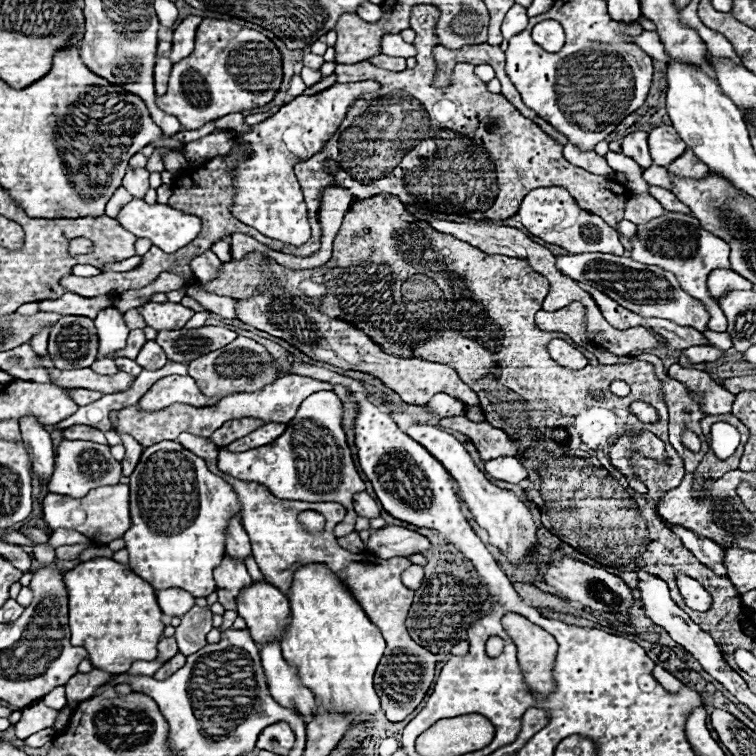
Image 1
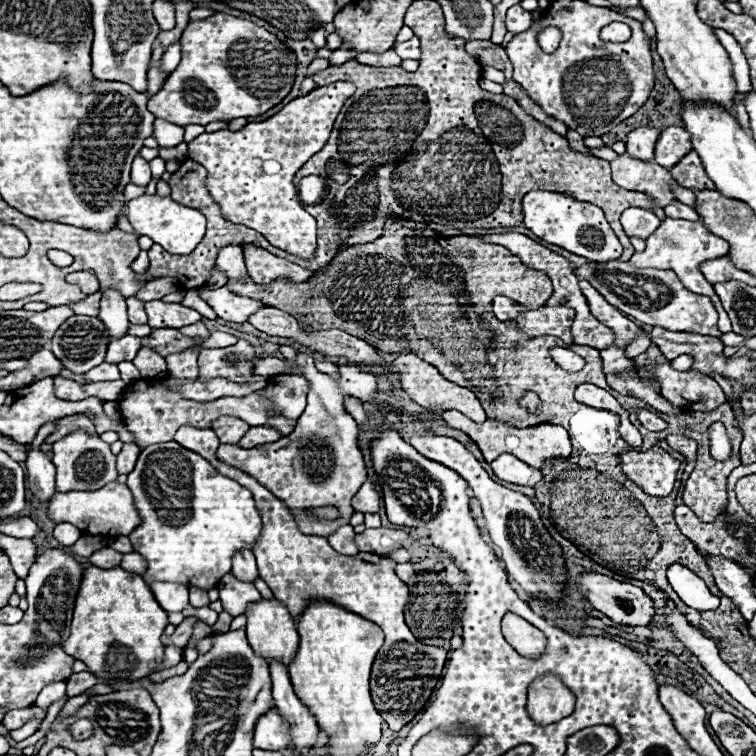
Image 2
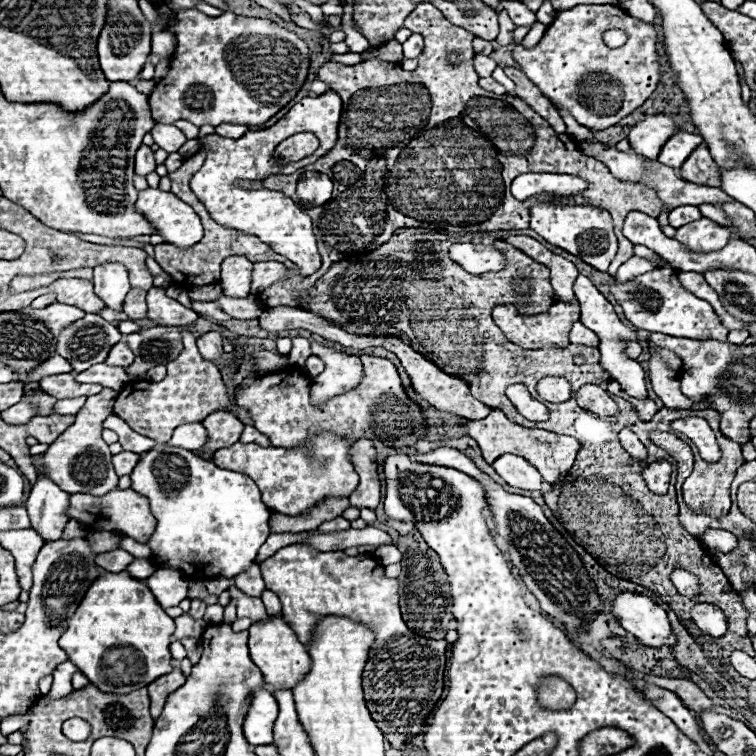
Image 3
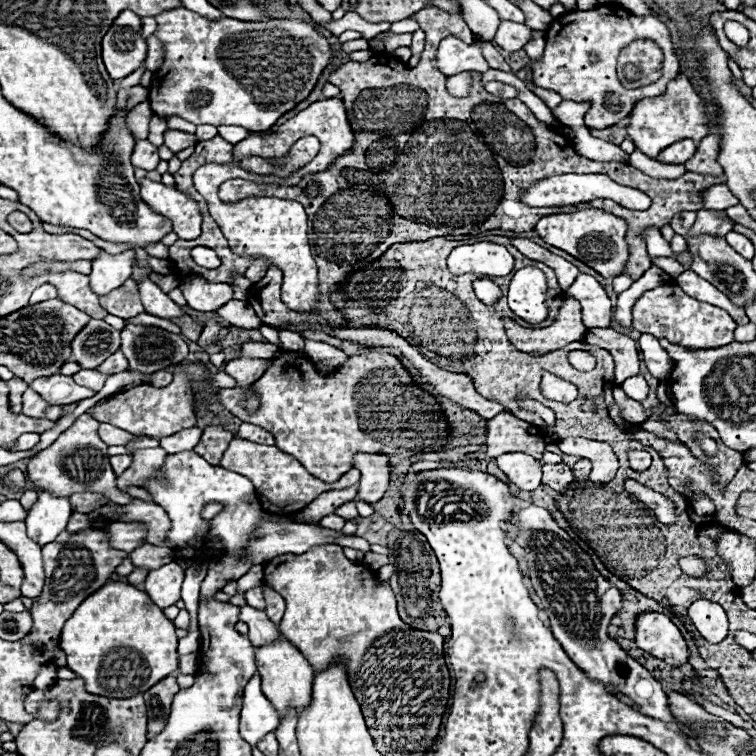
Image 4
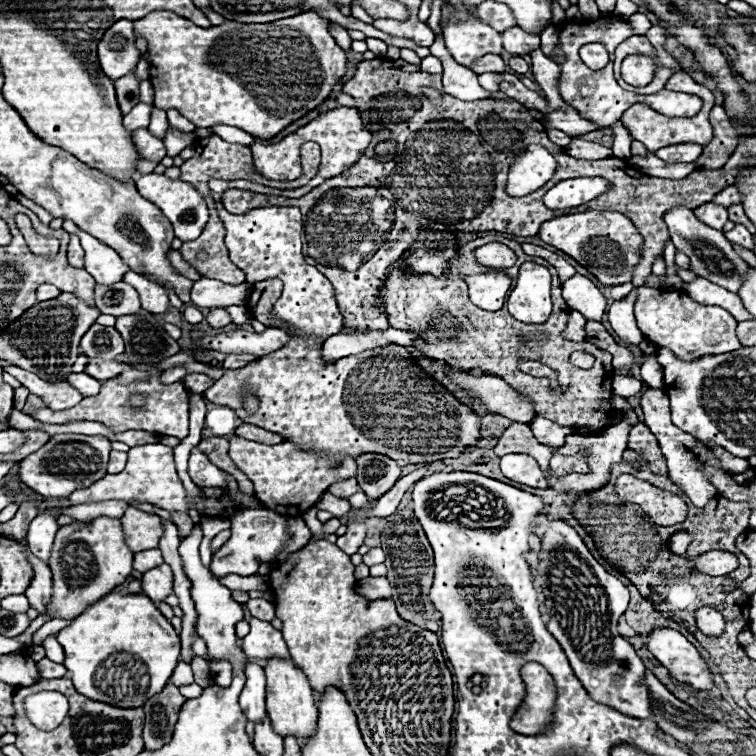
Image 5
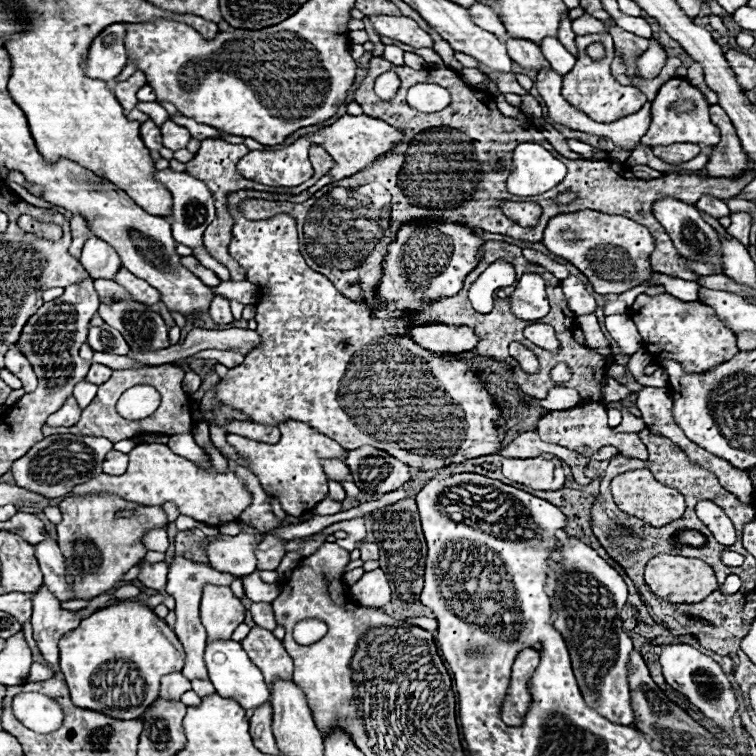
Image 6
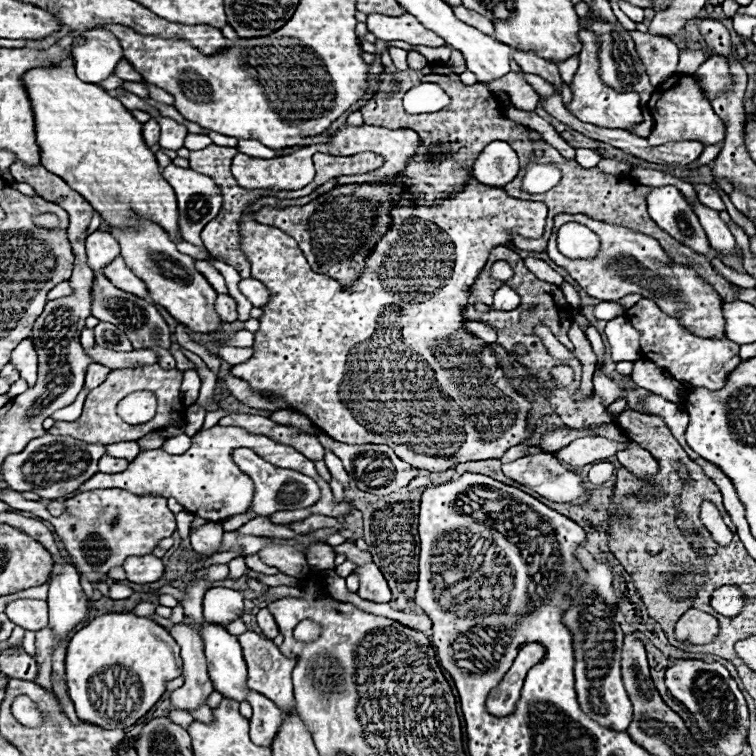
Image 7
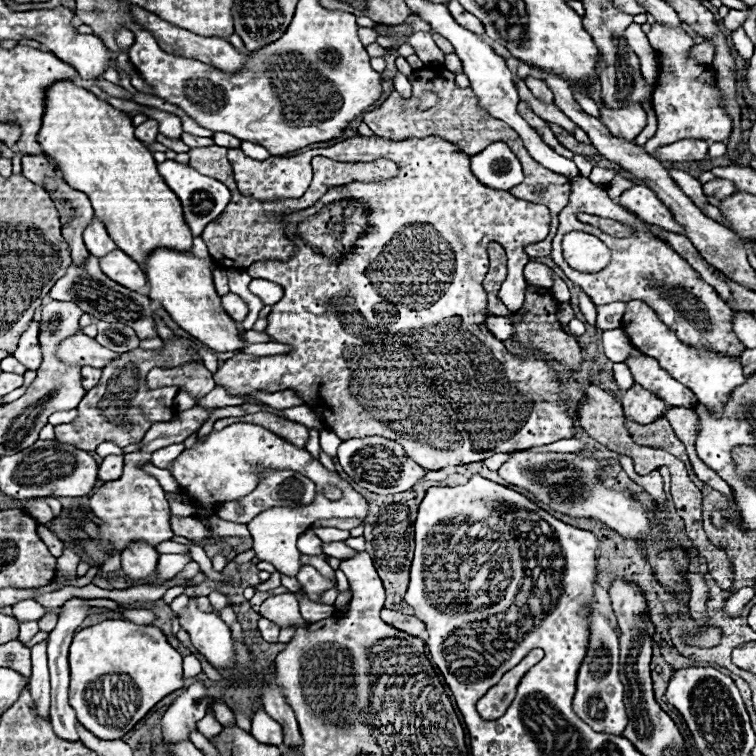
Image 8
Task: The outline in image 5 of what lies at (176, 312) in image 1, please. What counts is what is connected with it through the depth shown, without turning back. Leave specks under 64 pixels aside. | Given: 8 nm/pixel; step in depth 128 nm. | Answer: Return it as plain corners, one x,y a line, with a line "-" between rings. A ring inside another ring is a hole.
126,272
124,276
124,282
134,286
140,294
140,300
142,300
142,308
152,312
152,314
164,314
170,306
168,302
168,296
166,296
166,290
160,286
160,284
154,284
152,280
146,280
146,276
142,274
136,274
136,272

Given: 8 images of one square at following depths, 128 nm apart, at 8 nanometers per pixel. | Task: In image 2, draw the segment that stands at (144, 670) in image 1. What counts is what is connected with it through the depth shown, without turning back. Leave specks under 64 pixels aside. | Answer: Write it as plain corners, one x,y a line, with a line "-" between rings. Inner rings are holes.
166,648
164,652
164,660
162,660
162,668
170,668
174,664
178,664
182,660
182,648

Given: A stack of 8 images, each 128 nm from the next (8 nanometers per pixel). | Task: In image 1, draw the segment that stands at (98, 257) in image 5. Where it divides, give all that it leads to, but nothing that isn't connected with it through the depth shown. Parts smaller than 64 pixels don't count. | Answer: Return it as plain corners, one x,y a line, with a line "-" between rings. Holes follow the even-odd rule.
106,308
102,310
96,320
94,326
98,330
98,358
108,358
112,352
118,352
118,348
126,348
126,340
128,340
128,328
122,320
122,314
116,308

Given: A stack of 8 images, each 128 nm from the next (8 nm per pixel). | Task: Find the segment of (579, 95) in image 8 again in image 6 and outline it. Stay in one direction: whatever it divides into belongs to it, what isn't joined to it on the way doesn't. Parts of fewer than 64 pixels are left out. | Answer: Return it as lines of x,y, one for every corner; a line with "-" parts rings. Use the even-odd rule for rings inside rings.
565,13
565,16
562,17
561,23
558,29
558,40
563,44
563,46
577,58
578,50
576,48
575,33
571,29
571,20
567,16
568,13

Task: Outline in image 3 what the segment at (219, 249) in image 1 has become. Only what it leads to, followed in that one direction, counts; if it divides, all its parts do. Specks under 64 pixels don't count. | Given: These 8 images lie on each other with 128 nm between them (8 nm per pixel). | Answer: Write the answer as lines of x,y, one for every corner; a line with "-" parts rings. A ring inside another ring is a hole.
228,256
221,264
220,284
230,296
248,296
250,294
250,272
252,262
246,256

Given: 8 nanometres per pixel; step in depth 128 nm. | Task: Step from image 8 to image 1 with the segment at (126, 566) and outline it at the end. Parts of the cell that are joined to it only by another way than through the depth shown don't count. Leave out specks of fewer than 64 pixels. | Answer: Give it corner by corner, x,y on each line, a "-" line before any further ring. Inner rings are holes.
168,588
156,592
158,604
166,616
184,616
194,606
194,596
190,592
182,592
180,588

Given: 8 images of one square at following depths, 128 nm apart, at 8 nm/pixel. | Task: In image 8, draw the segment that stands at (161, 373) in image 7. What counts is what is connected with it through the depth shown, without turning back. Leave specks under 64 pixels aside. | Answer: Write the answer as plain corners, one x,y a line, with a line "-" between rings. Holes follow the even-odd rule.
130,350
120,358
124,364
102,368
102,380
98,386
86,392
82,402
78,404
78,418
70,424
60,424
54,428
54,436
58,442
74,444
80,450
94,452
100,442
114,442
118,446
136,444
142,440
146,430
154,422
166,422
174,418
174,396
178,388
154,388
148,390
146,376
150,368
164,366
166,356
152,350

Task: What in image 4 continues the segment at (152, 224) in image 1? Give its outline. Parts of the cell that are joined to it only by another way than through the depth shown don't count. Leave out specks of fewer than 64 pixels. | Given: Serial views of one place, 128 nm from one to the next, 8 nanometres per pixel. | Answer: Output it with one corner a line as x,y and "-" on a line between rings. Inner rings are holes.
144,178
140,184
140,198
154,212
172,222
172,232
176,232
178,238
194,240
200,236
200,208
186,194
178,192
176,188
164,186
162,182
152,182

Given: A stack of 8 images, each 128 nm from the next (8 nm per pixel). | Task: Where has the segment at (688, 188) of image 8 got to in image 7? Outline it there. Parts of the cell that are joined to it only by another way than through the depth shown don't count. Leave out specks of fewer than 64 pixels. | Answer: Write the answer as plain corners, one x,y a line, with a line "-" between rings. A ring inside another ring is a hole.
700,202
692,204
692,208
694,208
694,212
698,214
700,224
704,226
704,230
706,230
706,234
708,234
710,246
712,246
716,252
722,252
724,256
736,256
738,250
736,250
734,236
732,236
730,228
718,218
718,212
706,208
706,206
700,204

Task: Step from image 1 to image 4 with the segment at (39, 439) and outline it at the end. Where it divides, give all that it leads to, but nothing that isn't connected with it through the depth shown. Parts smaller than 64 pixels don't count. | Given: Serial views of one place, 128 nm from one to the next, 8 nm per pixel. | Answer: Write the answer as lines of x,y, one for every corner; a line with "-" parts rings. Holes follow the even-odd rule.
46,490
38,492
36,504
30,508
26,522
28,536
40,546
56,540
58,532
66,530
68,518
72,514
70,500
66,496
54,496

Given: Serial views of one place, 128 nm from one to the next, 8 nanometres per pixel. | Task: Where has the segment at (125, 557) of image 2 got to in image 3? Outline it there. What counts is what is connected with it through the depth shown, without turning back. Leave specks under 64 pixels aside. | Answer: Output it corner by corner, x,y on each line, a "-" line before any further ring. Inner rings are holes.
134,558
134,560
128,564
126,570
130,572
130,576
134,576
134,578
138,578
138,580
146,580
146,578
156,570
156,568
154,568
154,564
152,564
150,560

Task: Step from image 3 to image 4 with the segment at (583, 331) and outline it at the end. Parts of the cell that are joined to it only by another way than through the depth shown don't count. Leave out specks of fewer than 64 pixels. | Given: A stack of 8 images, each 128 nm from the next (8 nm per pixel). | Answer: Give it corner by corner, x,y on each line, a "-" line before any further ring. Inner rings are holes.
594,328
594,330
588,330
586,342
598,348
604,348
614,356
614,362
616,362
614,384
620,384
622,380
638,372
636,340
632,340
630,336
616,332
612,328

